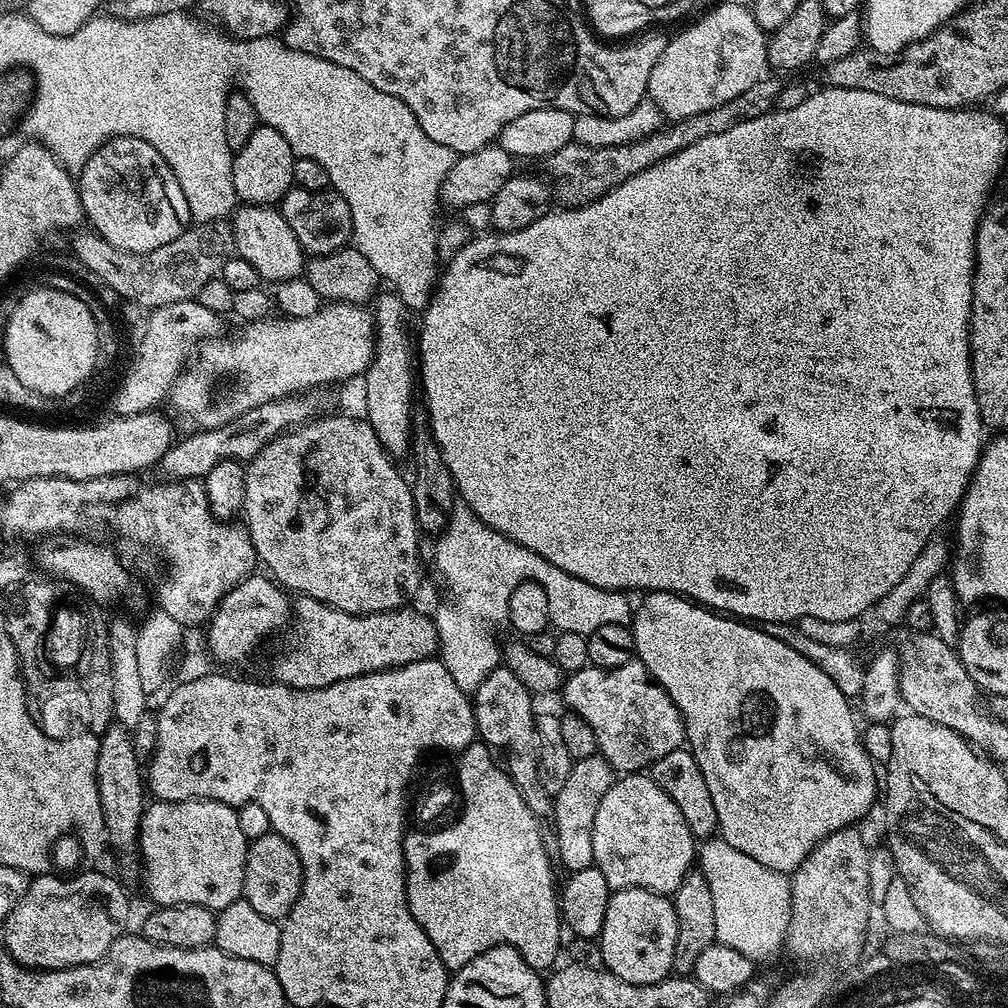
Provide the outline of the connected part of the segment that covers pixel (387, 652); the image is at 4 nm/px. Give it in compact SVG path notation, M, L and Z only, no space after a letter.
M301 595L294 604L296 637L285 652L276 656L271 679L291 688L325 688L367 672L401 668L415 660L437 655L440 636L431 615L423 616L409 606L391 612L350 614L314 598Z

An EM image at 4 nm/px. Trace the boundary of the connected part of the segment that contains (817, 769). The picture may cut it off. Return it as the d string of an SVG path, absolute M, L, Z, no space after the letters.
M648 592L645 597L645 600L642 601L641 604L637 603L635 605L632 613L630 627L632 630L632 637L634 638L634 646L636 647L634 656L635 659L643 664L648 675L651 676L657 684L663 686L666 690L666 694L670 694L674 706L678 706L680 717L684 719L684 739L687 747L690 749L693 758L696 759L698 766L702 770L702 778L706 778L706 787L710 789L710 798L714 798L714 810L716 811L716 822L719 835L727 844L734 846L734 850L742 850L742 854L750 854L750 858L754 858L754 862L762 862L762 866L770 866L770 870L785 874L795 872L797 866L816 849L816 845L821 844L825 838L838 830L859 825L859 820L871 810L872 803L874 803L875 800L877 803L878 800L878 792L876 796L876 771L878 771L878 768L873 760L866 754L861 729L858 727L858 724L856 728L856 720L852 717L852 708L848 705L851 704L849 697L844 696L842 690L838 690L838 686L834 686L834 682L830 678L826 678L826 674L822 674L822 670L818 670L818 666L814 666L814 662L810 662L802 654L798 654L798 650L786 646L786 642L782 642L777 636L772 636L763 627L753 626L751 623L741 622L739 619L729 618L724 614L717 614L715 611L709 610L685 597L677 596L674 592Z

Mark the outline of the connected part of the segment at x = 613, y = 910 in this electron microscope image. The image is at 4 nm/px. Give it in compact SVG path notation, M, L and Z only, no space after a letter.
M645 888L613 891L606 906L606 922L598 937L603 967L618 978L635 984L665 980L673 971L674 946L678 942L678 918L667 895Z

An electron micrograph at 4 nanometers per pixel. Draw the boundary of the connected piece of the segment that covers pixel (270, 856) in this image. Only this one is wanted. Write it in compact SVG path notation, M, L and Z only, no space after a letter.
M270 831L249 843L242 896L250 902L250 906L254 906L254 910L258 910L258 914L277 922L283 921L298 902L303 885L302 862L286 838Z

